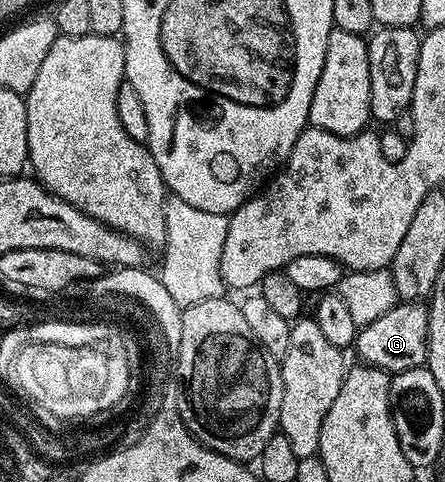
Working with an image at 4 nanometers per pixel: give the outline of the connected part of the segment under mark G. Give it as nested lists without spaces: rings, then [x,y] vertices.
[[[398,301],[391,312],[371,320],[371,324],[360,327],[357,332],[355,351],[362,363],[380,370],[389,371],[390,375],[410,370],[416,366],[425,366],[427,356],[427,324],[429,307],[421,302]]]

